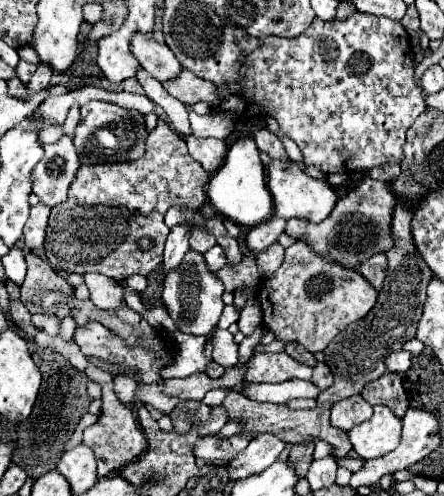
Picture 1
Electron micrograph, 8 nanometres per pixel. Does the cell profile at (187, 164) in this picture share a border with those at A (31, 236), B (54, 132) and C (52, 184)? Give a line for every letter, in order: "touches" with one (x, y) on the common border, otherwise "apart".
A: touches (46, 227)
B: apart
C: touches (68, 189)

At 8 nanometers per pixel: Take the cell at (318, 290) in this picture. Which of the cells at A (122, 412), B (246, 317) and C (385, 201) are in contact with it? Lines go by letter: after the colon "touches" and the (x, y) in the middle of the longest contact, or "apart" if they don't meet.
A: apart
B: touches (261, 309)
C: touches (325, 256)

